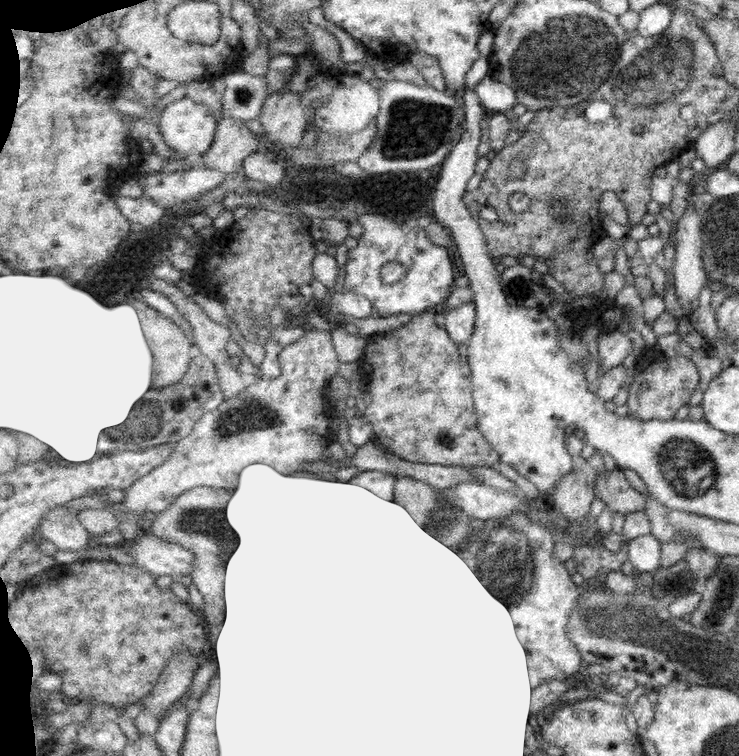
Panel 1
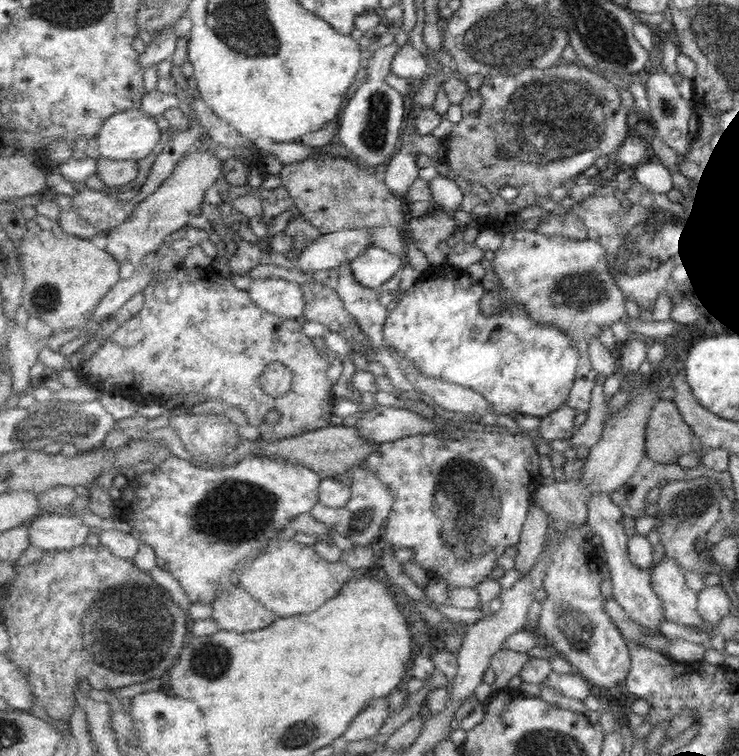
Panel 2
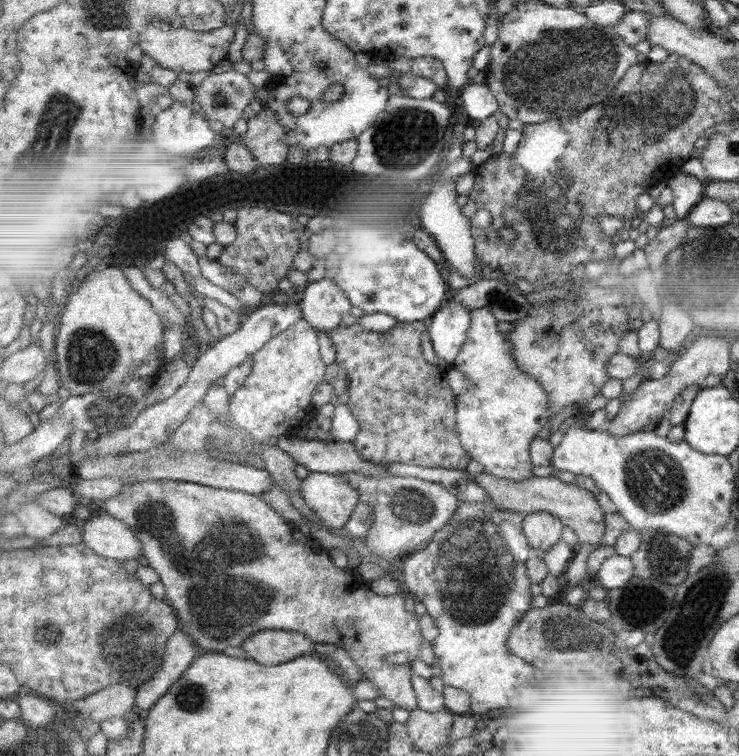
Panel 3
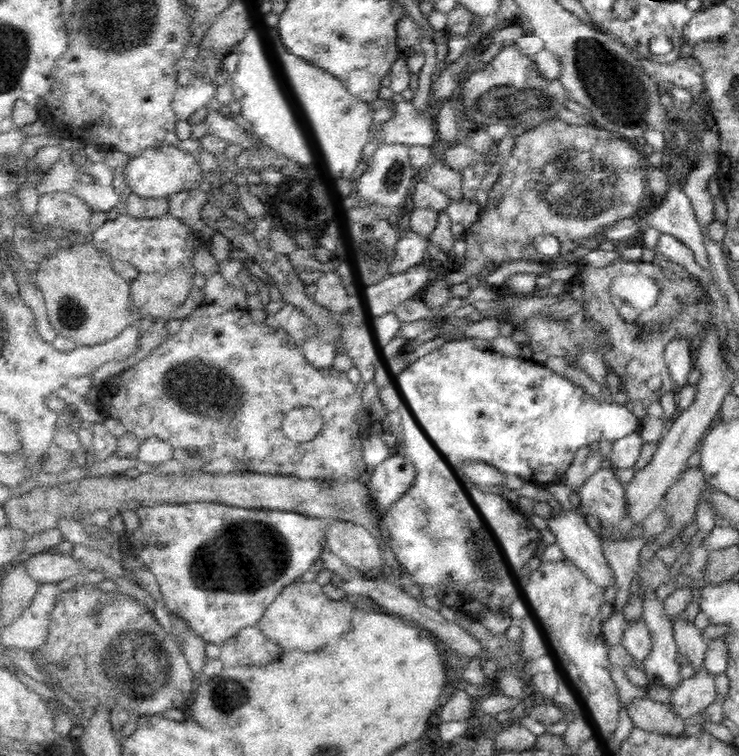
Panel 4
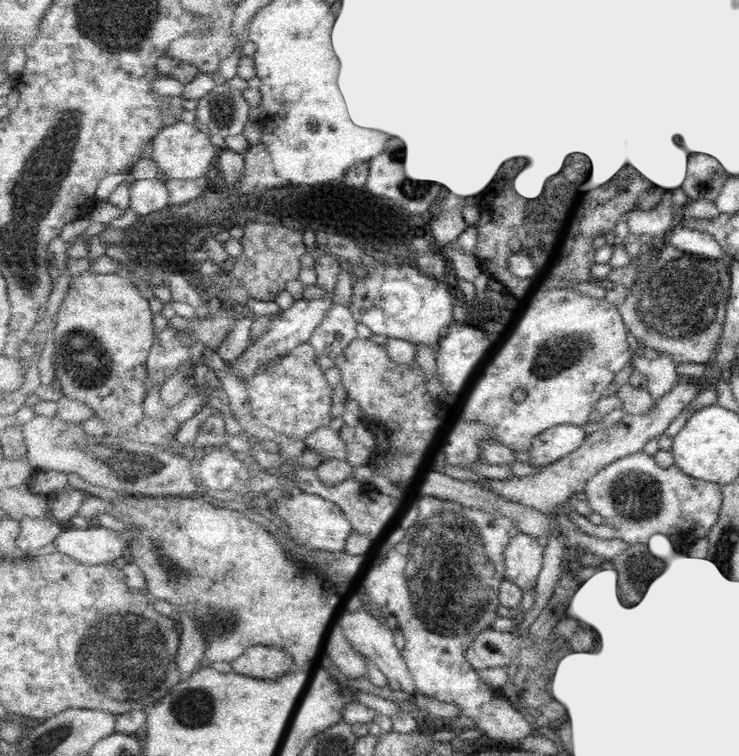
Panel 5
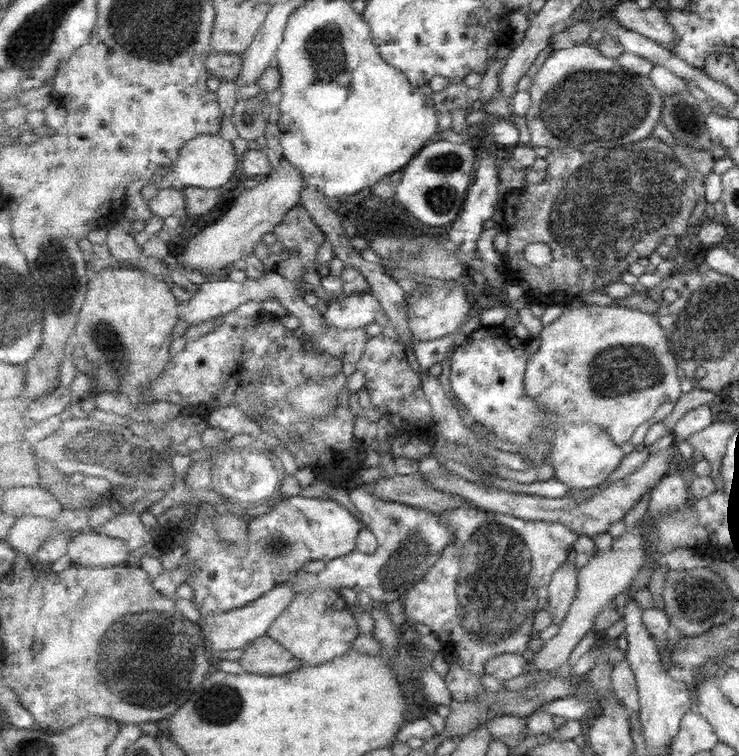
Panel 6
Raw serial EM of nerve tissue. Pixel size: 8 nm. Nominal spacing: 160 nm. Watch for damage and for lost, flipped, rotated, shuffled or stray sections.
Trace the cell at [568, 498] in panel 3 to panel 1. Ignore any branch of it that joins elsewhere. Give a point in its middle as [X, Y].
[613, 492]

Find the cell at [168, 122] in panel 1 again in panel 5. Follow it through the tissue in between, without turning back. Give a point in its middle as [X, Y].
[183, 153]

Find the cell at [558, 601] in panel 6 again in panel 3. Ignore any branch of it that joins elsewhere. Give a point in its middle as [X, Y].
[543, 530]

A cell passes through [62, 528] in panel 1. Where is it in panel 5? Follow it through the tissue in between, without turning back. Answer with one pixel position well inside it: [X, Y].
[35, 534]

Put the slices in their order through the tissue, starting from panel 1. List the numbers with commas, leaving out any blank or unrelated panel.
1, 3, 5, 6, 2, 4

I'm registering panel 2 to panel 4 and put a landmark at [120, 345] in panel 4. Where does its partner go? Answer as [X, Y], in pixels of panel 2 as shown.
[91, 313]

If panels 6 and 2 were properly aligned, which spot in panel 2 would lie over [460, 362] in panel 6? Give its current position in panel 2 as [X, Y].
[407, 303]

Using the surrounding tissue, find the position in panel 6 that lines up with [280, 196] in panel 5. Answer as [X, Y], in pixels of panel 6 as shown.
[309, 203]

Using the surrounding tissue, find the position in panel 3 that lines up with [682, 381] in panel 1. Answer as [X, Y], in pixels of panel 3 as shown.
[660, 404]

